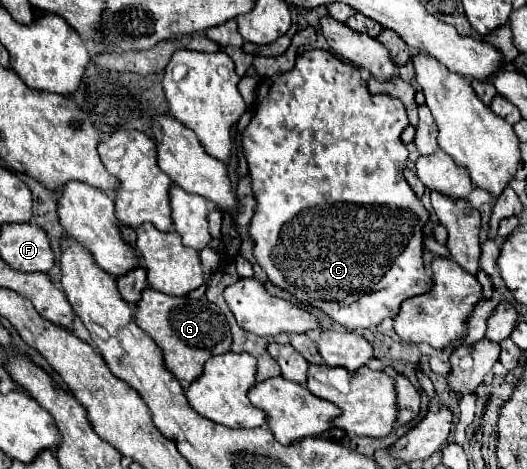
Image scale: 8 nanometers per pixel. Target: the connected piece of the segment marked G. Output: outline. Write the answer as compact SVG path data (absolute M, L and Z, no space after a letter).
M145 289L139 303L135 305L135 321L153 341L157 341L159 349L163 349L167 369L179 381L183 381L183 385L195 381L201 375L203 365L209 357L227 353L231 347L229 323L223 311L217 305L209 303L205 297L169 297L155 289Z

